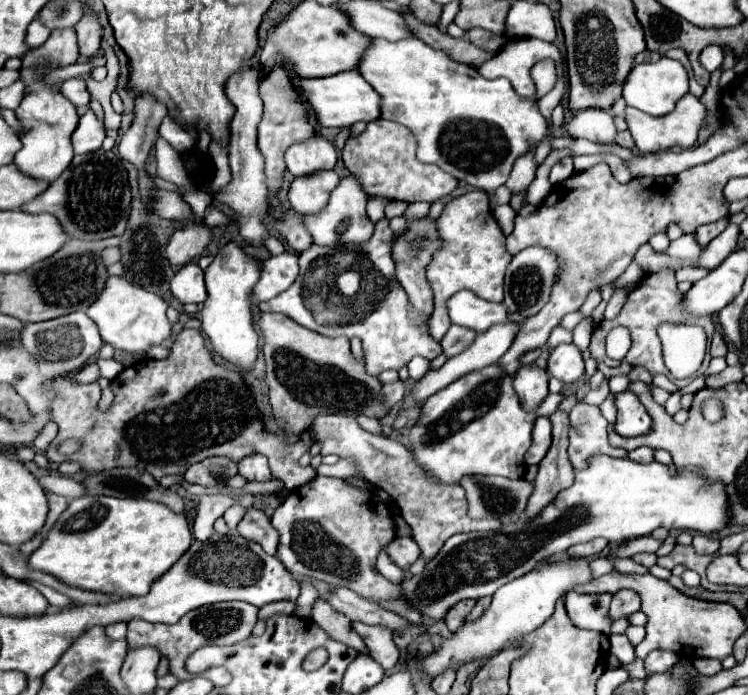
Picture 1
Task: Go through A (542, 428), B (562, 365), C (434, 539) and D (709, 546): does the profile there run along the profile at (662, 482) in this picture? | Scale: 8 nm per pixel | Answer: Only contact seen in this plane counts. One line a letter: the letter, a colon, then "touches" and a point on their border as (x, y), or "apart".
A: apart
B: apart
C: touches (463, 532)
D: touches (704, 533)

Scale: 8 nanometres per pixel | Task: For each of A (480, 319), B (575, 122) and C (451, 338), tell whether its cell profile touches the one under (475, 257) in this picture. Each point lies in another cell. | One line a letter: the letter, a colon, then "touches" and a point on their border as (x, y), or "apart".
A: touches (475, 295)
B: apart
C: touches (445, 332)

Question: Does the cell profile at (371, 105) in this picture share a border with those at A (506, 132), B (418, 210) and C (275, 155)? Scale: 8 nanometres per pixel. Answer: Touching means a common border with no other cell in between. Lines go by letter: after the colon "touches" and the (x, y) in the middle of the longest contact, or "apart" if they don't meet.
A: touches (373, 89)
B: apart
C: touches (305, 101)

